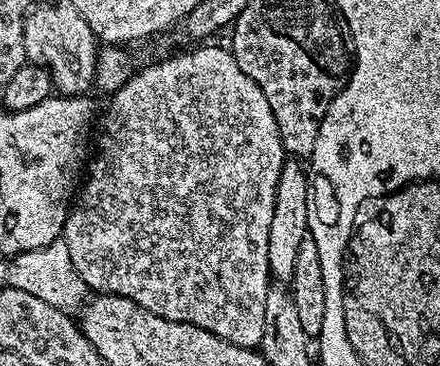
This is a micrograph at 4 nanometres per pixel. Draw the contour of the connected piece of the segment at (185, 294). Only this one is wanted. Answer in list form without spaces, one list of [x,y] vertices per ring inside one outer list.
[[[200,47],[197,51],[188,51],[185,55],[176,55],[173,59],[168,59],[165,63],[160,63],[157,67],[150,67],[146,71],[140,70],[133,74],[132,78],[126,81],[126,85],[122,85],[111,96],[112,104],[108,107],[108,112],[104,115],[104,120],[99,120],[98,131],[100,127],[100,136],[95,136],[94,153],[90,162],[86,167],[86,174],[82,179],[82,186],[78,191],[78,198],[75,200],[74,206],[68,212],[68,220],[64,222],[64,233],[62,238],[66,245],[69,246],[70,258],[73,262],[74,269],[84,279],[89,288],[99,289],[101,292],[112,292],[116,295],[129,298],[130,301],[137,302],[138,305],[144,306],[156,315],[168,318],[172,322],[188,322],[190,325],[200,326],[204,330],[208,330],[212,334],[216,334],[220,338],[224,338],[234,345],[259,348],[262,341],[262,329],[266,329],[266,293],[270,286],[270,272],[268,270],[268,242],[270,241],[270,221],[274,218],[274,201],[276,200],[276,190],[278,189],[278,179],[282,173],[286,162],[286,152],[282,145],[282,137],[278,125],[274,121],[274,113],[270,109],[270,101],[266,101],[266,93],[262,93],[262,89],[258,84],[250,78],[246,73],[242,73],[242,69],[238,65],[238,61],[232,55],[231,50],[220,47]]]

